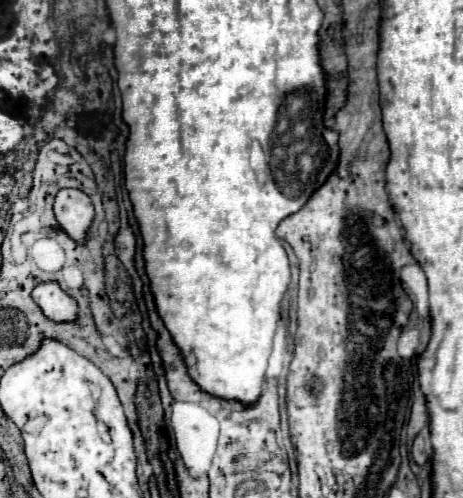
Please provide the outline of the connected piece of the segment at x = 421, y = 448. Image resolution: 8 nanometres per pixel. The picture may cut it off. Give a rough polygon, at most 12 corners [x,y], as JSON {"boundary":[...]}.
{"boundary":[[428,428],[414,438],[412,456],[420,466],[432,456]]}

